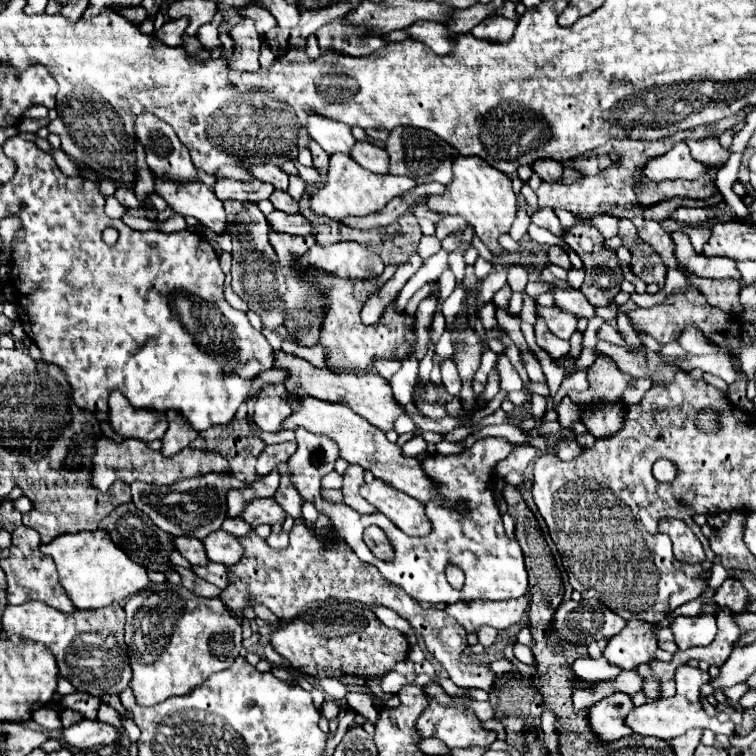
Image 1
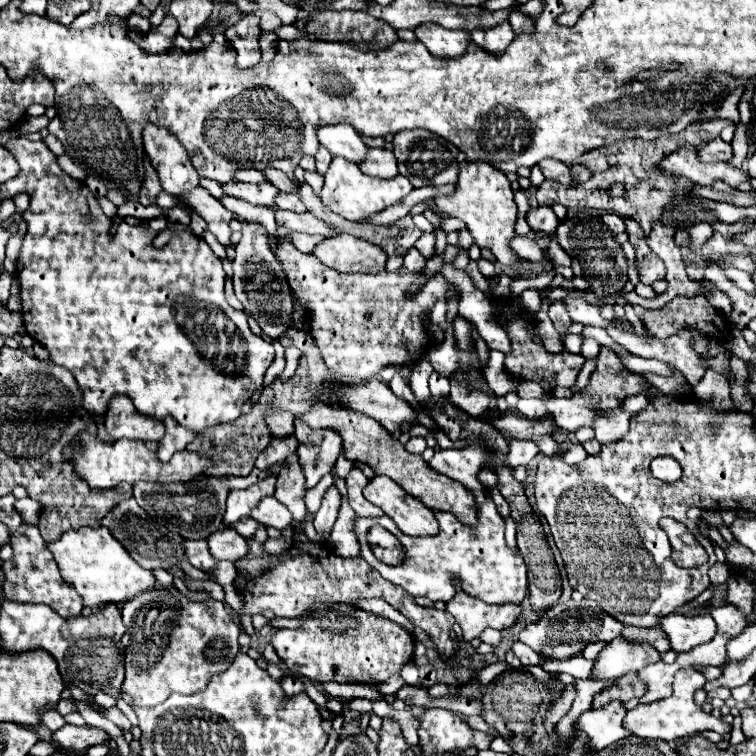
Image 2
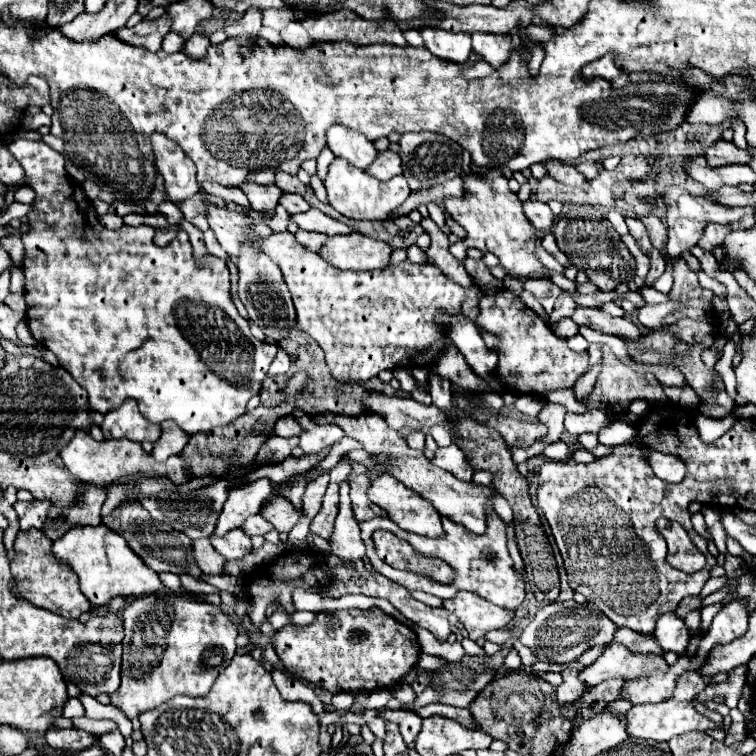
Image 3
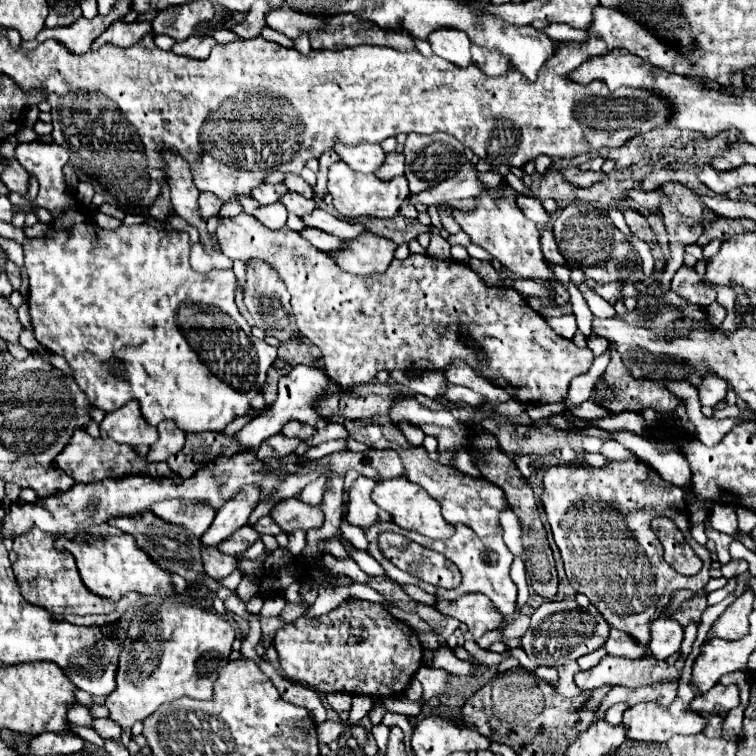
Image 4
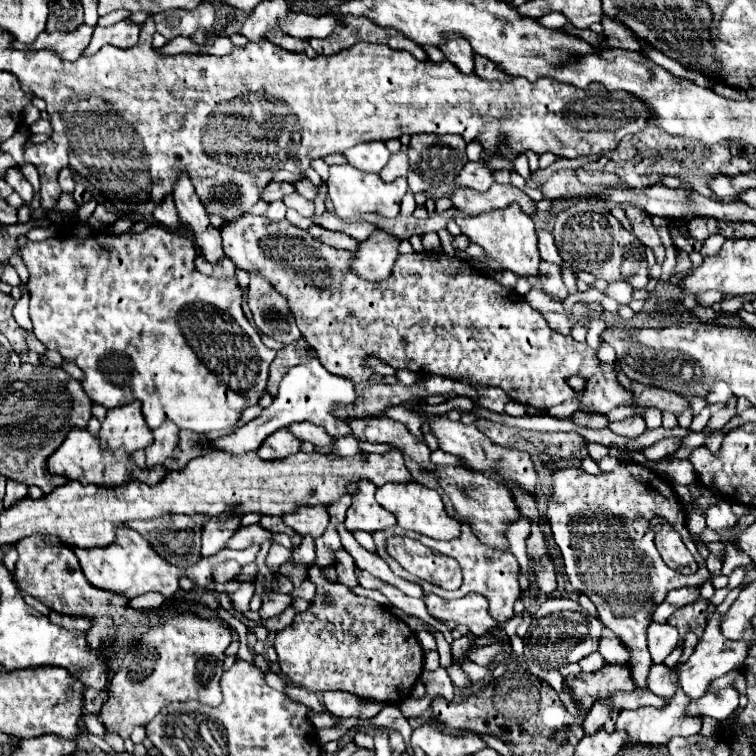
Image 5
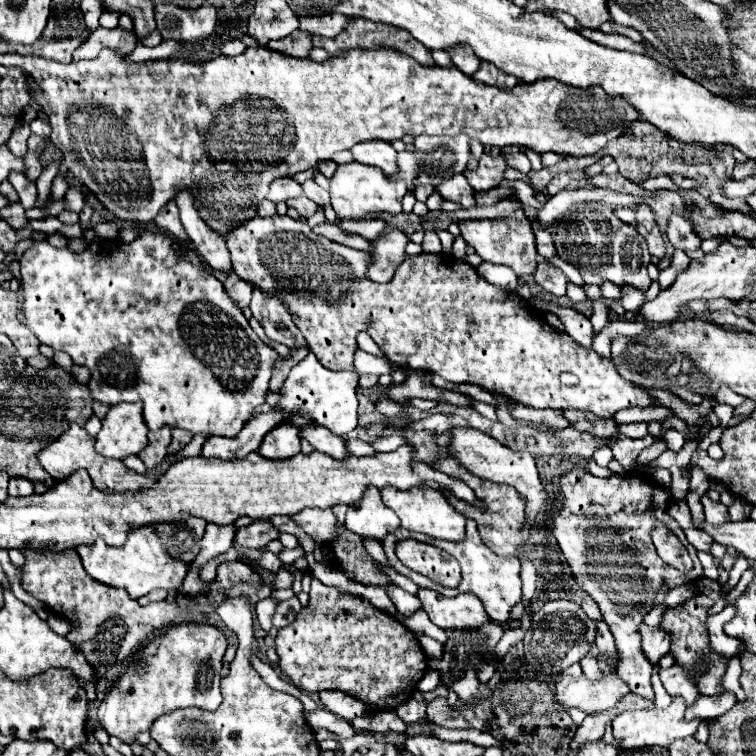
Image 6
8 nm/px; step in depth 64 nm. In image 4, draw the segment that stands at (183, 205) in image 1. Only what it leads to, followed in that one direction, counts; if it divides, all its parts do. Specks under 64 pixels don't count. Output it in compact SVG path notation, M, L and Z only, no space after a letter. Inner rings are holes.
M246 212L224 218L216 236L220 250L228 258L244 264L260 260L282 276L292 296L290 302L300 334L322 350L328 376L344 386L368 384L380 370L444 372L454 360L468 360L468 366L476 370L476 374L504 388L514 400L524 404L556 404L564 400L570 378L586 374L594 362L594 352L590 348L578 348L572 340L558 336L514 288L486 286L486 282L464 262L410 254L404 260L396 258L382 276L354 276L336 264L332 252L314 248L300 232L294 232L288 226L270 230ZM482 354L486 356L486 362L478 362Z

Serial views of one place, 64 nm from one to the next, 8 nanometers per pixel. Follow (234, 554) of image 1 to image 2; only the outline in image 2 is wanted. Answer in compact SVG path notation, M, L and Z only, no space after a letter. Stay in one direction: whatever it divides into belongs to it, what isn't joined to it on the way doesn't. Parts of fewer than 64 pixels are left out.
M234 528L218 530L208 540L212 556L218 560L240 560L248 556L248 540L240 536Z

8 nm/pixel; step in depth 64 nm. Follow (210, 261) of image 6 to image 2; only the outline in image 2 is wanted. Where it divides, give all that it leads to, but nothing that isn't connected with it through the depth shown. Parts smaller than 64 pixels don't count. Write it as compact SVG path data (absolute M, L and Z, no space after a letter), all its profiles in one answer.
M148 126L144 130L144 148L168 194L182 196L198 186L198 172L186 148L166 128Z

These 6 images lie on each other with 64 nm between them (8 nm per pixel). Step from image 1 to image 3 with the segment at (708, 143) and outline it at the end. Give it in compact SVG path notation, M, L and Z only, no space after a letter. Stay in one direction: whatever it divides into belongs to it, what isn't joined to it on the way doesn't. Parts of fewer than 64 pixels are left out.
M716 142L716 146L712 150L708 150L706 154L708 164L710 166L726 166L726 164L741 164L744 154L740 148L736 148L734 142Z

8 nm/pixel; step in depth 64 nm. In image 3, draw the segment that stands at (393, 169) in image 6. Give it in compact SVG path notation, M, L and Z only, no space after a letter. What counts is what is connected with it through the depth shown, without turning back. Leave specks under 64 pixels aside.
M332 126L328 130L328 148L358 170L366 170L378 156L376 146L366 136L360 136L358 132L348 132L340 126Z

